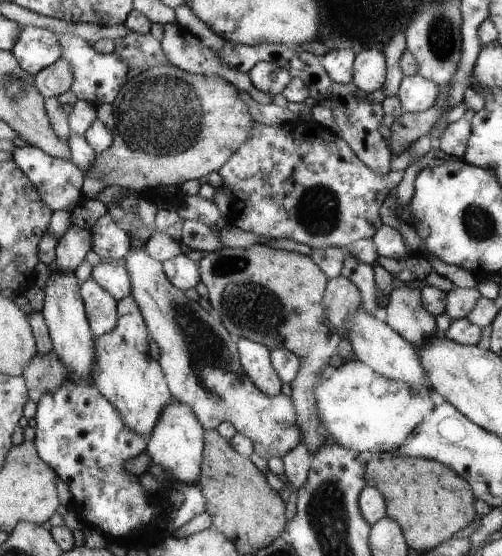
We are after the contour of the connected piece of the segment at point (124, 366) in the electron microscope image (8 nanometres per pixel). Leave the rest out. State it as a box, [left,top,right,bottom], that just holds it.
[91,296,173,437]

